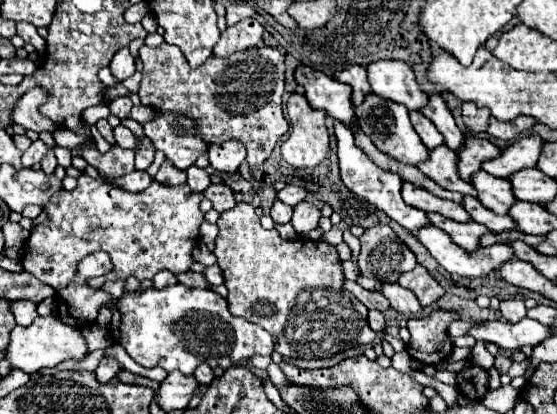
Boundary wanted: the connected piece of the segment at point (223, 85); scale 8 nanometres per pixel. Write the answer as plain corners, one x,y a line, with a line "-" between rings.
163,43
159,47
147,47
143,45
139,49
139,59
143,61
143,81
139,87
139,97
141,103
147,107
153,107
157,113
181,113
185,117
191,117
197,121
197,135
205,143
221,143
229,139
237,139
247,147
247,163
251,169
261,167
275,143
287,133
289,123
283,117
281,109
281,95
283,95
283,73
285,73
285,63
283,57
279,57
279,49
261,45
261,47
251,47
245,51
239,51
235,55
229,55
225,59
211,57
207,59
201,67
191,69
189,63
183,59
183,53
179,47

